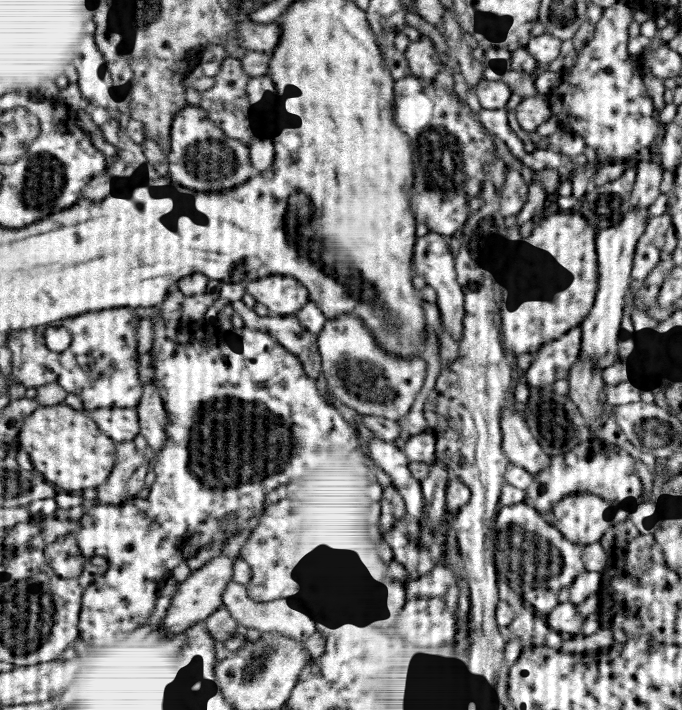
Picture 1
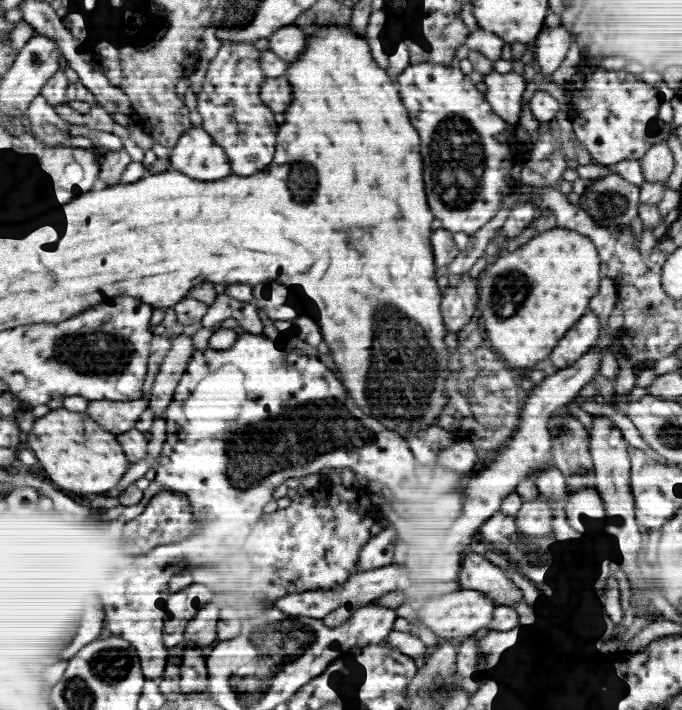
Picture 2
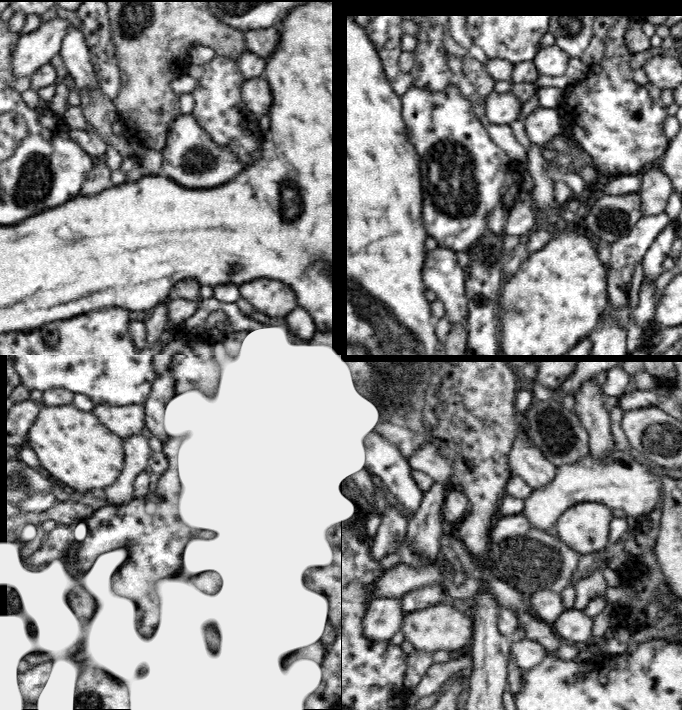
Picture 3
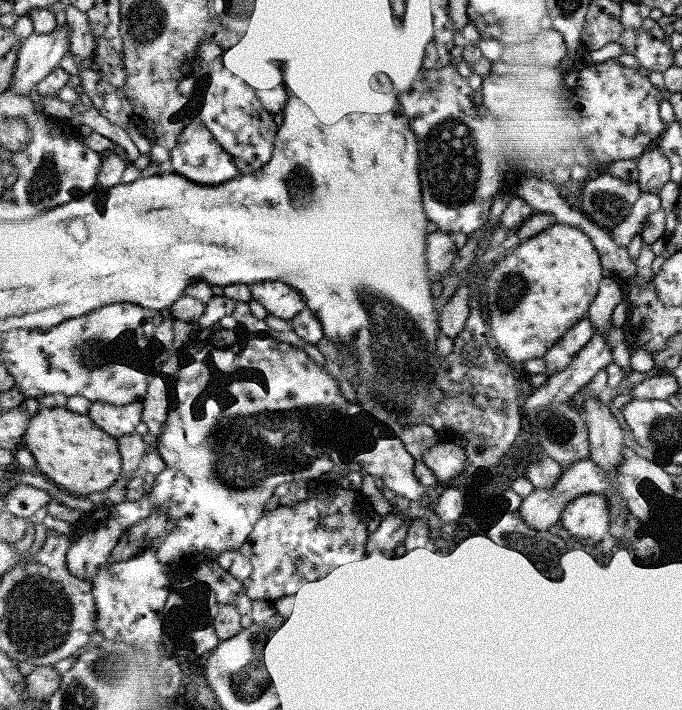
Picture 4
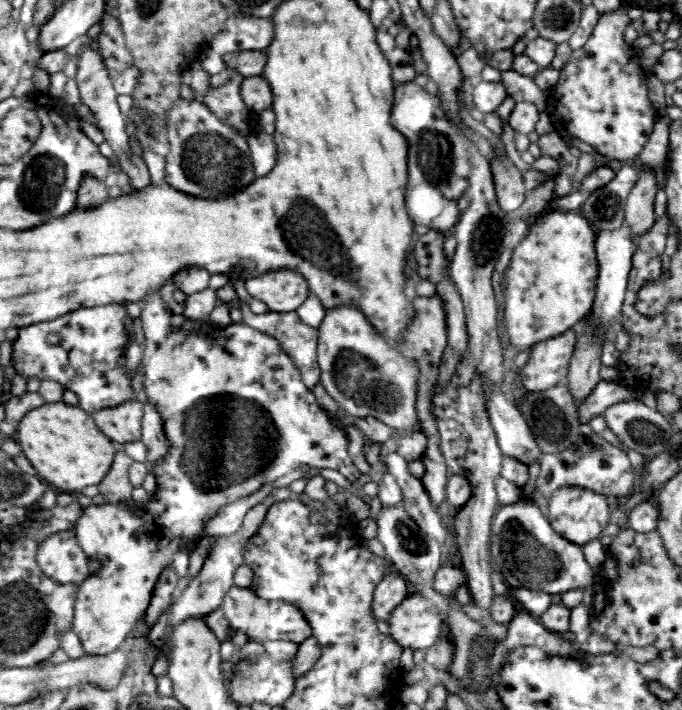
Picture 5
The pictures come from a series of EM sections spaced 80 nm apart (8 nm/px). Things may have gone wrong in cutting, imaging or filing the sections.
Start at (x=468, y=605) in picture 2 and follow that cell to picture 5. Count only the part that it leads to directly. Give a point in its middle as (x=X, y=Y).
(x=416, y=623)

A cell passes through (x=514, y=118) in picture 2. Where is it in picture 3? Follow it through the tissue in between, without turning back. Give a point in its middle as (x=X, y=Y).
(x=501, y=108)

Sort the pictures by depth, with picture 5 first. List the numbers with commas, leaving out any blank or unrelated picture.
5, 1, 3, 4, 2

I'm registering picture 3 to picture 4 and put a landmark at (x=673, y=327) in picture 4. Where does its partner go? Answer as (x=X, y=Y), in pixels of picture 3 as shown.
(x=678, y=342)

